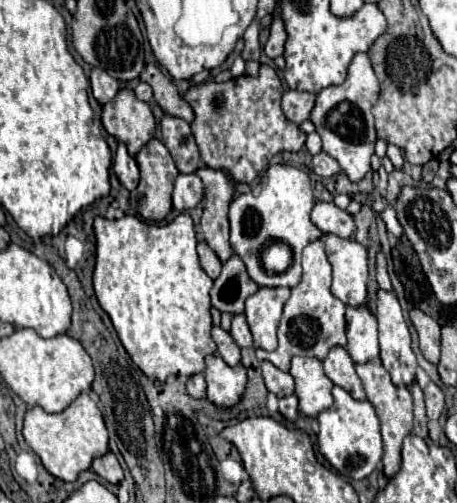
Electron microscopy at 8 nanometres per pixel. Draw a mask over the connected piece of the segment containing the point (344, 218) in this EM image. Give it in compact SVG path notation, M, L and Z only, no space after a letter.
M317 201L311 211L311 221L323 231L323 233L335 233L339 237L351 237L355 233L353 217L339 209L335 203Z

